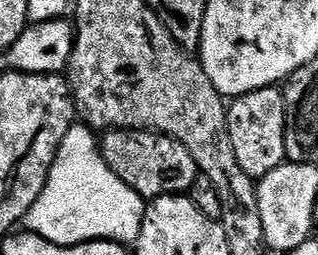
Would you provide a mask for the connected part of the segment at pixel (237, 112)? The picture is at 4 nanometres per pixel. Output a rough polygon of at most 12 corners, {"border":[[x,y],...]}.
{"border":[[280,86],[227,107],[231,149],[255,181],[286,162]]}

